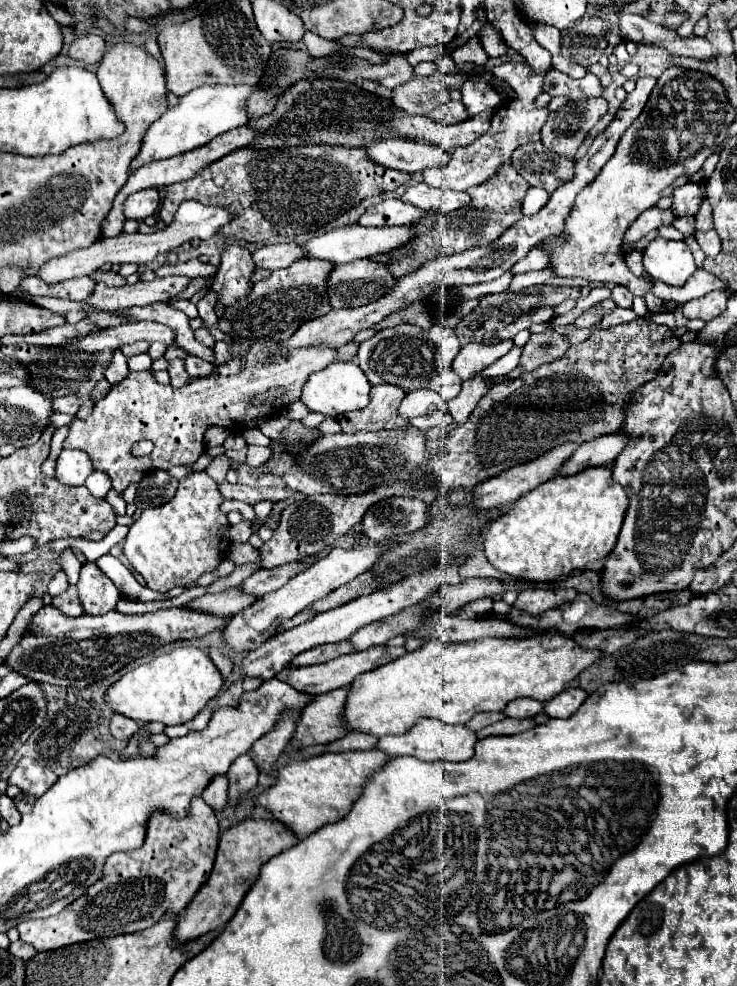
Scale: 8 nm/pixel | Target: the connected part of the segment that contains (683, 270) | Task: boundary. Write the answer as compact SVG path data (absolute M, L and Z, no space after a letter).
M661 236L653 238L643 248L643 266L649 276L671 286L683 286L697 270L693 254L685 242L665 240Z

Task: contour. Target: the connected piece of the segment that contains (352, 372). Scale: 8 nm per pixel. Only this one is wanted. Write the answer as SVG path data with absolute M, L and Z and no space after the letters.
M355 360L335 362L319 372L313 372L307 378L301 392L301 402L313 412L321 412L325 416L339 416L343 412L365 408L369 404L369 390L371 390L371 384Z

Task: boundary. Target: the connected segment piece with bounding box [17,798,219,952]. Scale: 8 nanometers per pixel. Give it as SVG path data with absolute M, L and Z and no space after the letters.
M193 798L189 816L183 820L165 812L155 812L149 820L147 838L141 848L111 854L105 862L103 878L97 884L89 886L81 898L71 902L57 916L21 920L17 926L19 936L39 952L49 952L75 942L145 930L165 912L179 914L189 906L213 870L217 844L217 816L201 798Z

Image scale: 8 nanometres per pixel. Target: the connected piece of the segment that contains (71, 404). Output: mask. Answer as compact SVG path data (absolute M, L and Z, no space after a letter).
M63 396L63 398L53 400L55 412L65 412L65 414L71 414L71 416L77 414L79 406L81 406L81 400L77 396Z

